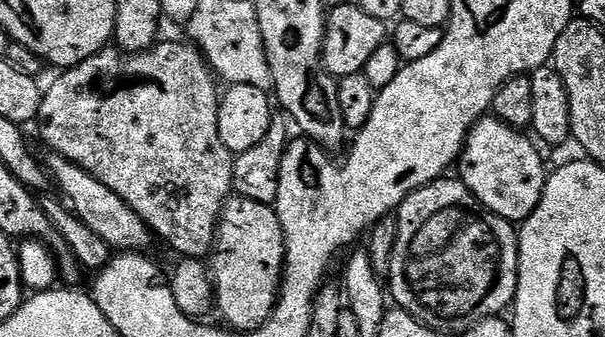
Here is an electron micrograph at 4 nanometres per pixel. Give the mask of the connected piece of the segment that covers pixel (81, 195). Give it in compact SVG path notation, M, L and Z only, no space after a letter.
M53 152L47 153L47 155L48 155L47 158L44 158L44 165L47 171L49 171L49 173L52 175L53 181L54 181L54 178L56 181L58 181L59 188L63 190L63 192L61 191L61 193L64 195L65 201L67 203L72 204L72 209L74 213L78 214L80 218L84 220L84 224L88 224L88 228L92 228L92 232L100 236L102 240L104 240L113 249L116 249L116 250L123 250L126 252L142 252L150 248L148 246L151 240L154 240L150 228L146 225L145 222L143 222L140 216L136 216L136 212L132 212L132 208L130 207L130 205L127 204L127 202L125 202L124 200L120 200L120 196L116 196L112 192L112 188L108 188L108 184L100 184L100 180L96 180L96 176L92 176L86 170L80 169L79 166L75 164L75 162L73 162L72 160L68 160L64 156L60 156L59 154L55 154Z

